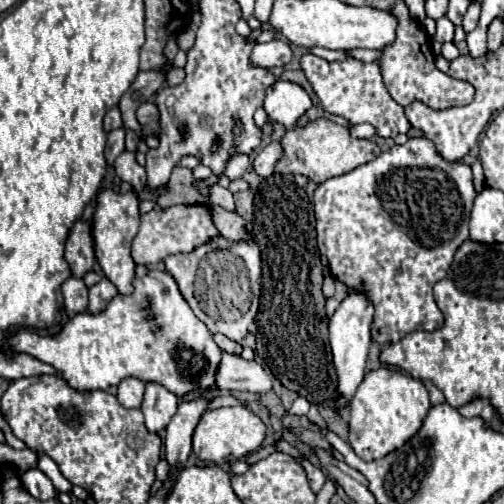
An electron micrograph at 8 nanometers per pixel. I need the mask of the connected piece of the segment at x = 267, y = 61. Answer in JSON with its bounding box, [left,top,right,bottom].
[253,38,291,68]

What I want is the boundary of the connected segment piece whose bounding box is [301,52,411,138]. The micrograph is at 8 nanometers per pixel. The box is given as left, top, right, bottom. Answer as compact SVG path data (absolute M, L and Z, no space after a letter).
M307 52L301 58L301 68L325 112L343 116L349 122L369 122L381 138L395 138L397 134L407 134L411 130L405 110L393 102L391 94L387 92L377 62L367 64L355 58L347 58L345 62L327 62Z

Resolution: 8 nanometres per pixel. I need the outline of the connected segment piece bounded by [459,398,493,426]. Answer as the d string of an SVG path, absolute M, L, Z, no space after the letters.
M477 398L477 400L469 402L467 406L459 408L459 414L465 416L465 418L475 418L475 416L479 416L479 418L485 420L485 426L489 426L491 420L493 420L493 408L491 408L491 404L489 404L487 400L483 400L483 398Z

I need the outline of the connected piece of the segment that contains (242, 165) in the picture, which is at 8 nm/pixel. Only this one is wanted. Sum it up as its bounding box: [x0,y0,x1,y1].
[225,152,249,180]

